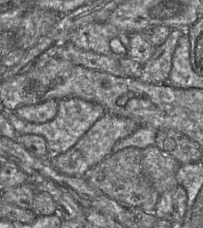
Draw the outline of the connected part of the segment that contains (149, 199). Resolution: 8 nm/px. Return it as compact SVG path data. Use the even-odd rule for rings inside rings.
M134 147L112 152L86 175L91 187L118 202L154 212L160 194L145 175L142 167L142 150Z

